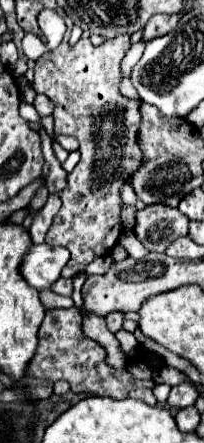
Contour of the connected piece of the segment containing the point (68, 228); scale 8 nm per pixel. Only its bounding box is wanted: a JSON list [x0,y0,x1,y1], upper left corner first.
[33,21,143,277]

